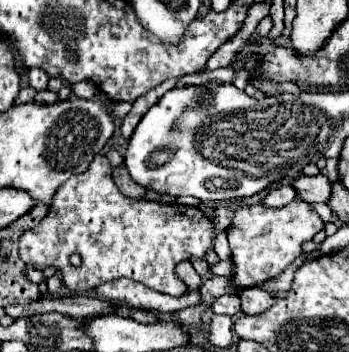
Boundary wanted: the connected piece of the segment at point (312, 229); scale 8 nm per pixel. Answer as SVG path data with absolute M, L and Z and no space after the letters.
M296 198L284 208L266 208L262 204L242 206L234 212L230 226L226 228L230 252L234 260L232 282L238 288L262 288L264 282L274 280L284 268L302 254L302 244L312 240L324 228L324 222L312 208L312 204Z

